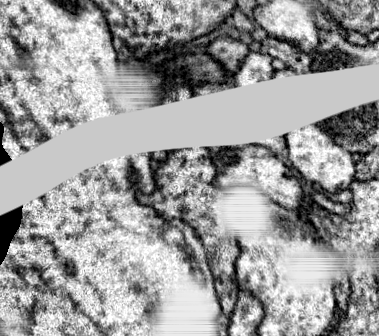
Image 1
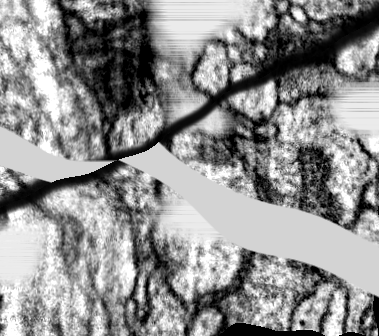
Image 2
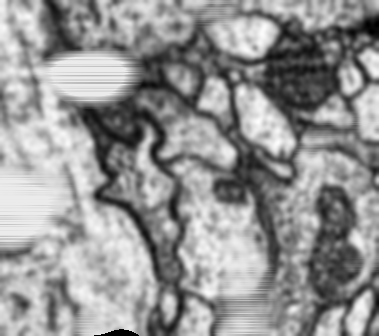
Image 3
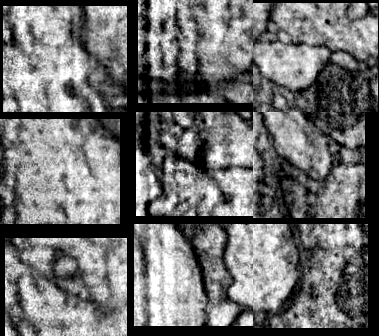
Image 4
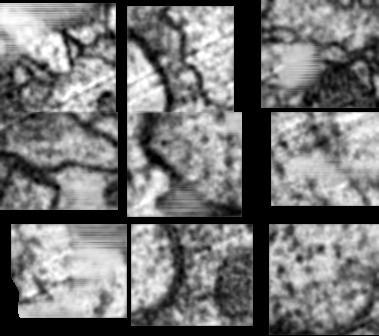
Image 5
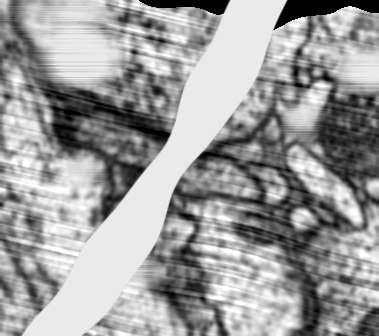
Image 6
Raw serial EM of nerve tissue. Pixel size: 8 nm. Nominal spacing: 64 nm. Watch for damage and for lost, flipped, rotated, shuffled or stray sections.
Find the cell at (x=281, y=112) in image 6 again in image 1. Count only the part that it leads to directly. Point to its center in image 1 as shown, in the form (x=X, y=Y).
(x=287, y=20)

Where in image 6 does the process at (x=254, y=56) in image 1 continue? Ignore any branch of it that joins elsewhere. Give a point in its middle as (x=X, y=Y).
(x=276, y=188)

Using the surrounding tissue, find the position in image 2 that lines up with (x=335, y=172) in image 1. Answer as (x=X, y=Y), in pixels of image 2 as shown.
(x=260, y=95)

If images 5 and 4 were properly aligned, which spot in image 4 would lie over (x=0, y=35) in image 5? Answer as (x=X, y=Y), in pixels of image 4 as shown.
(x=265, y=136)

